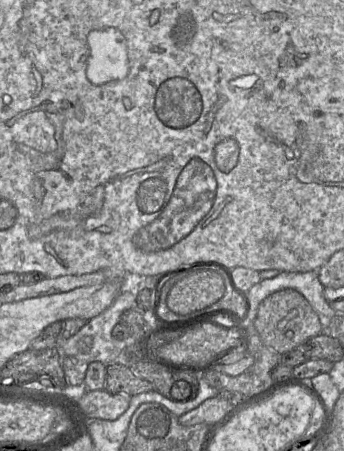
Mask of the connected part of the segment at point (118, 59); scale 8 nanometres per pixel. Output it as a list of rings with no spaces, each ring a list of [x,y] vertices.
[[[105,28],[93,30],[87,38],[89,56],[86,73],[93,83],[105,85],[125,78],[129,72],[127,46],[125,37],[117,28]]]

